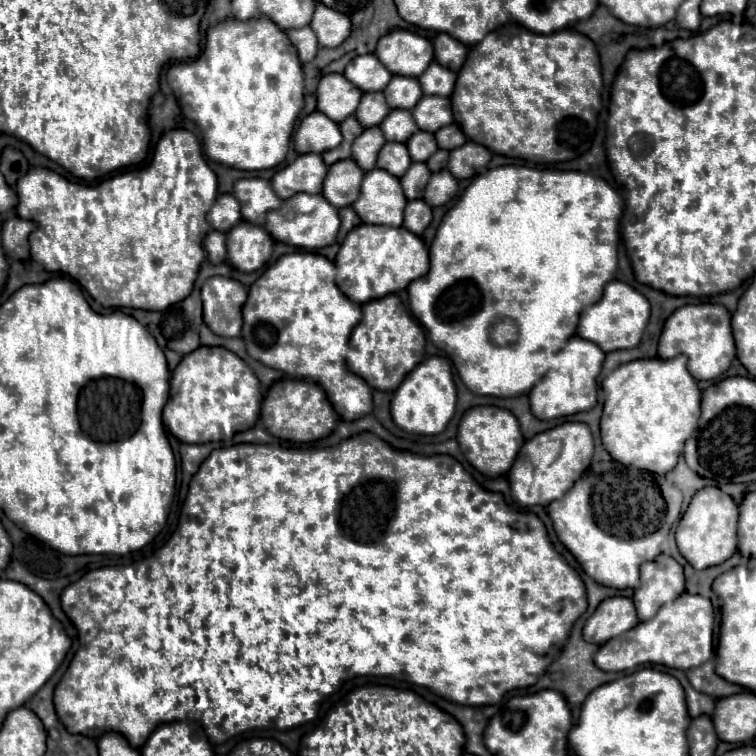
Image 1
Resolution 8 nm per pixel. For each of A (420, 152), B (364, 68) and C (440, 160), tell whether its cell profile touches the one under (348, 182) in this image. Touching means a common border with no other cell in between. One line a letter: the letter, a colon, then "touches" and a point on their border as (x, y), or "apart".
A: apart
B: apart
C: apart

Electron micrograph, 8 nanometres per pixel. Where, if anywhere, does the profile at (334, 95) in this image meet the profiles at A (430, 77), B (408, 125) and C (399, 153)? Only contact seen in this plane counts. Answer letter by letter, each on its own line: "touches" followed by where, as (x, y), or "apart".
A: apart
B: apart
C: apart

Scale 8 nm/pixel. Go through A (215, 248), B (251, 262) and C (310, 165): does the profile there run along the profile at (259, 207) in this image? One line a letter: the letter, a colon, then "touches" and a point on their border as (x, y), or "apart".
A: apart
B: touches (252, 223)
C: touches (275, 192)

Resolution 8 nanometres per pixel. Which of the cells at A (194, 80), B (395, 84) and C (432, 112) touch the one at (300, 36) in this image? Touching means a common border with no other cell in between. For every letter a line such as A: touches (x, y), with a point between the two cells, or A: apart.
A: touches (294, 46)
B: apart
C: apart

